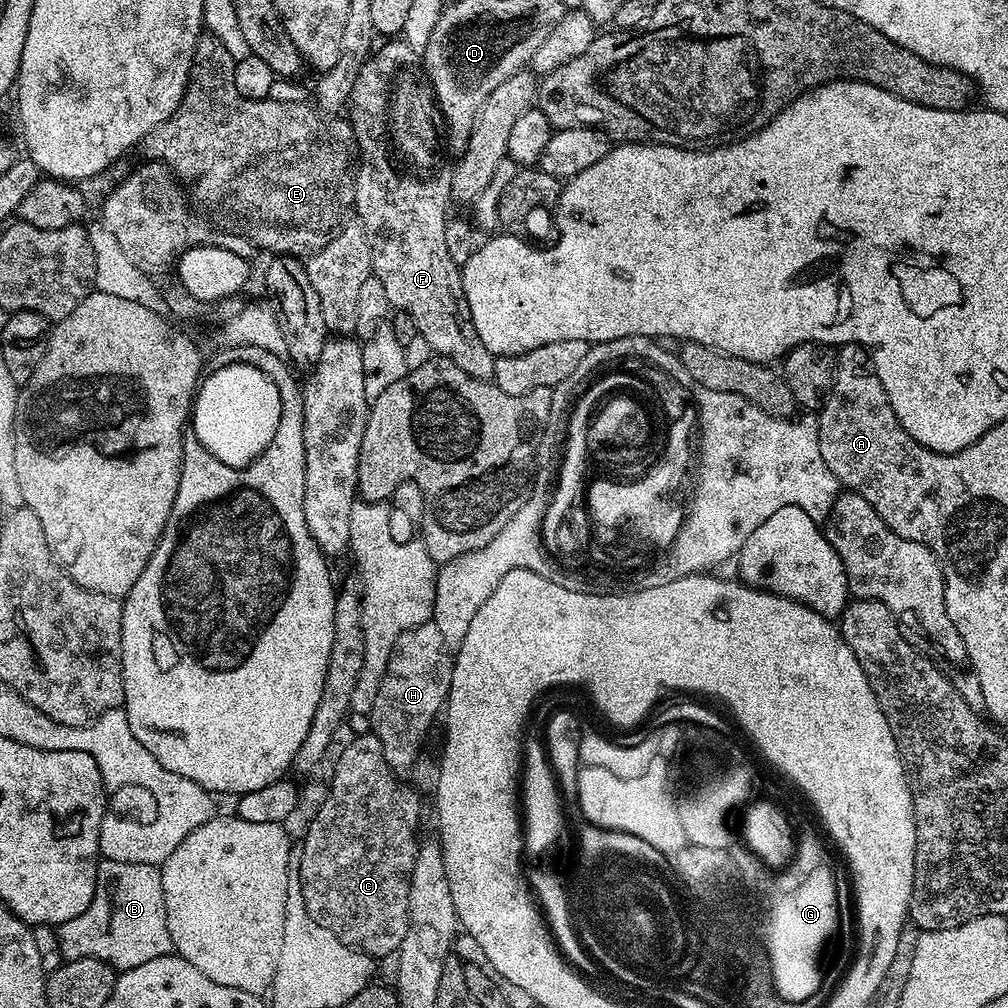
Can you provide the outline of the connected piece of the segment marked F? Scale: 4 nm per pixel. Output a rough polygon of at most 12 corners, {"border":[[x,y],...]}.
{"border":[[404,39],[369,55],[346,105],[354,212],[372,275],[437,357],[491,381],[461,265],[451,179],[388,157]]}

